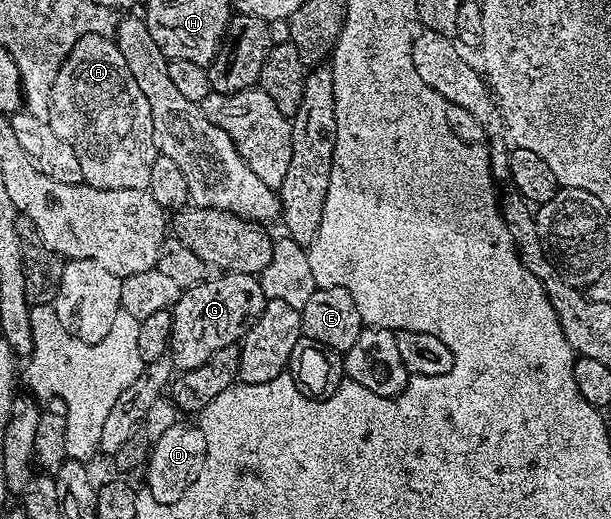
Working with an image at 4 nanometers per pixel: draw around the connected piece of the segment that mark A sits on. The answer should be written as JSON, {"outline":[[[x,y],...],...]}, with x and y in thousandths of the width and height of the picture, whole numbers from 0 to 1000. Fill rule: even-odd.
{"outline":[[[155,62],[124,77],[98,139],[92,139],[79,233],[85,254],[92,254],[98,270],[118,277],[124,308],[131,308],[131,331],[139,356],[165,366],[237,366],[245,355],[249,316],[260,301],[249,254],[249,208],[242,208],[242,193],[236,177],[229,177],[216,139],[209,139],[209,123],[203,123],[191,79],[185,71],[173,71],[180,69]]]}

